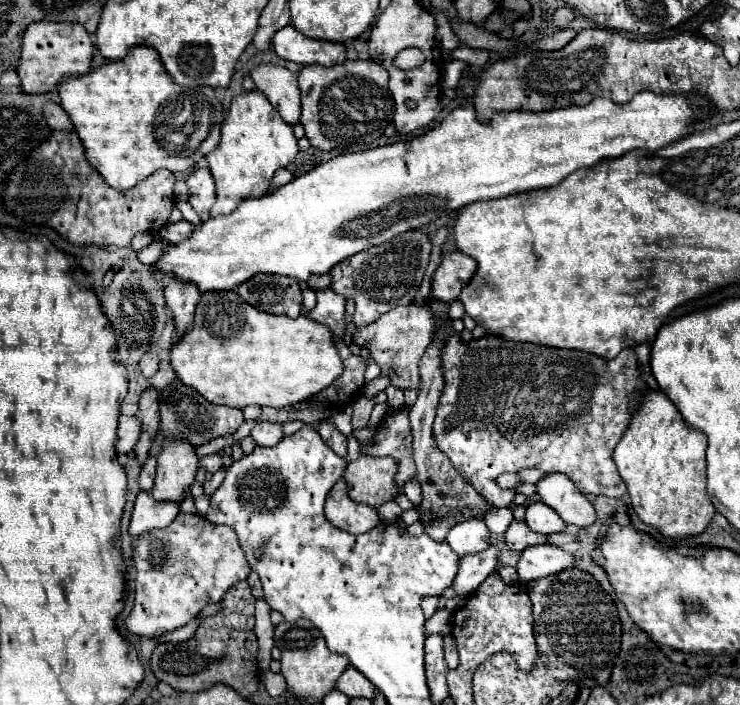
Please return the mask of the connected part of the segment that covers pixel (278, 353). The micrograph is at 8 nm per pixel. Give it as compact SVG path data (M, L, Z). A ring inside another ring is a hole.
M207 292L197 304L195 326L171 350L171 366L177 372L177 378L195 388L211 404L227 404L231 408L245 408L249 404L287 408L295 406L317 392L325 390L339 374L343 372L343 362L335 348L333 332L307 318L287 318L261 312L239 300L237 292Z

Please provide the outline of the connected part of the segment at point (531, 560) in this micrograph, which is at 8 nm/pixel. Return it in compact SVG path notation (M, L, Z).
M541 544L521 552L517 574L521 582L527 584L543 576L563 572L565 568L573 568L573 566L575 566L575 556L571 552L565 552L563 548L551 544Z

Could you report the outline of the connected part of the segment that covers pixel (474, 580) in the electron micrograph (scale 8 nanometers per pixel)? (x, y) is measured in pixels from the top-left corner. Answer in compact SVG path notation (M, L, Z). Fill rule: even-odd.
M489 546L483 552L463 556L459 562L459 572L453 582L453 588L459 598L467 598L487 576L499 570L501 550L497 546Z

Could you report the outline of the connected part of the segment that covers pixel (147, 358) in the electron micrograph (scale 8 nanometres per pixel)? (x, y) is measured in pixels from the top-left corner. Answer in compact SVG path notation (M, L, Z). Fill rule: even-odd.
M147 352L147 354L141 358L139 368L141 368L143 376L151 378L151 376L159 370L159 356L157 356L157 354L153 354L153 352Z

